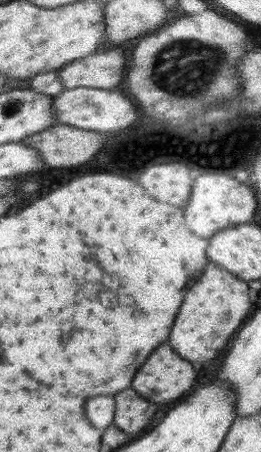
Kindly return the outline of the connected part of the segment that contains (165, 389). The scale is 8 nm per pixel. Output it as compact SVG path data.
M159 346L133 378L133 390L158 405L183 399L195 389L195 368L173 352L171 346Z

